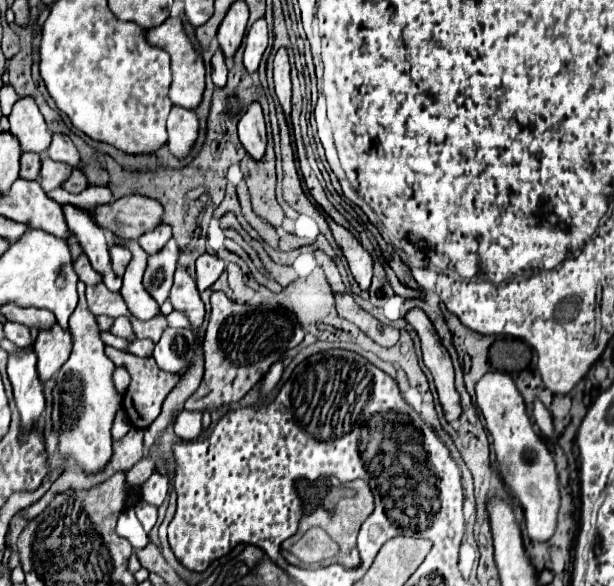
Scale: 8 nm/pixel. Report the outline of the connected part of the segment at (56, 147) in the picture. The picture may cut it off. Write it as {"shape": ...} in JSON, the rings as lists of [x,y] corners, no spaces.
{"shape":[[[52,134],[52,144],[48,146],[46,152],[52,160],[60,160],[60,162],[68,162],[70,166],[76,166],[80,162],[78,150],[72,144],[72,140],[64,134]]]}

